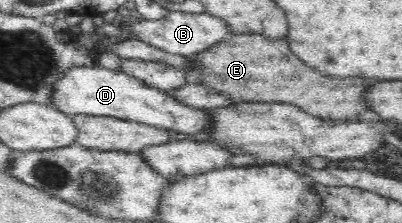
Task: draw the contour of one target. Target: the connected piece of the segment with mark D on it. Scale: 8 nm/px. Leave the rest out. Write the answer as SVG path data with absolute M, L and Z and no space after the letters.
M98 64L67 69L50 88L50 106L73 117L76 115L102 116L149 124L176 133L194 135L202 129L204 111L176 103L165 91L147 87L144 83L126 76L118 69L108 70Z

